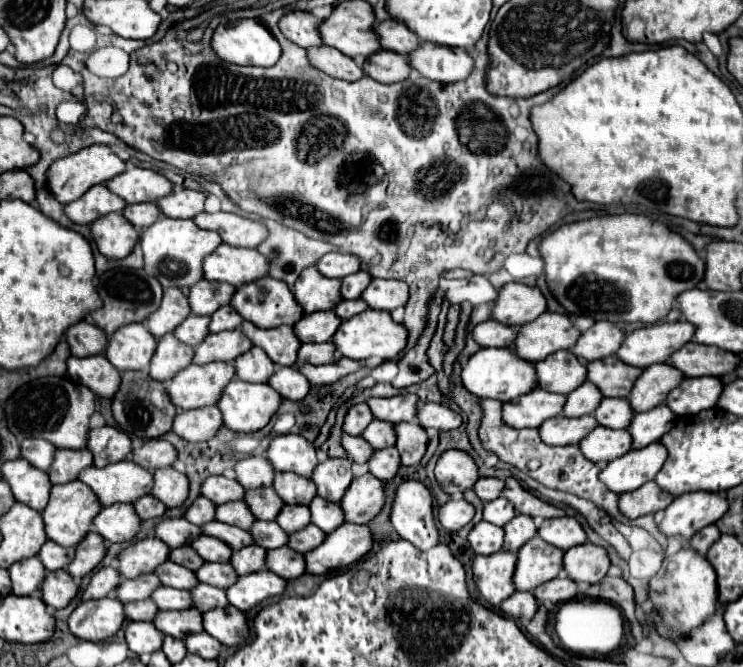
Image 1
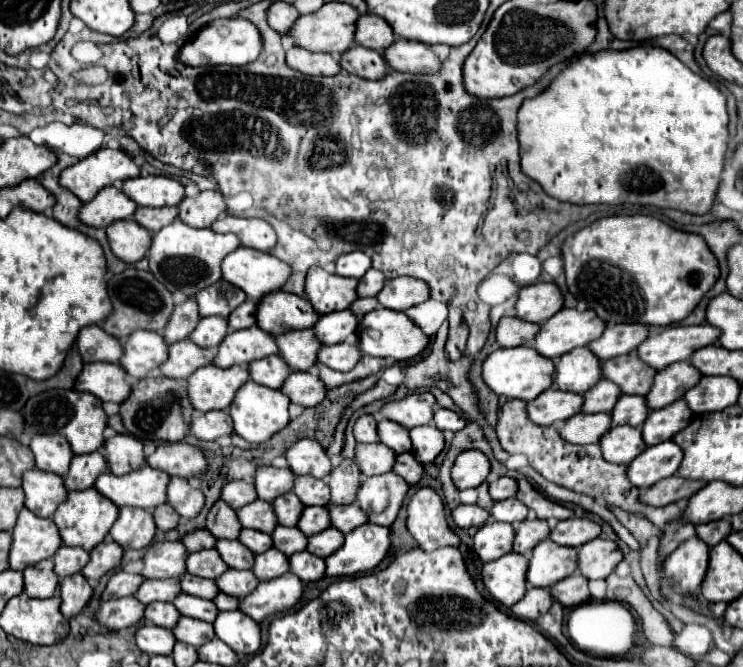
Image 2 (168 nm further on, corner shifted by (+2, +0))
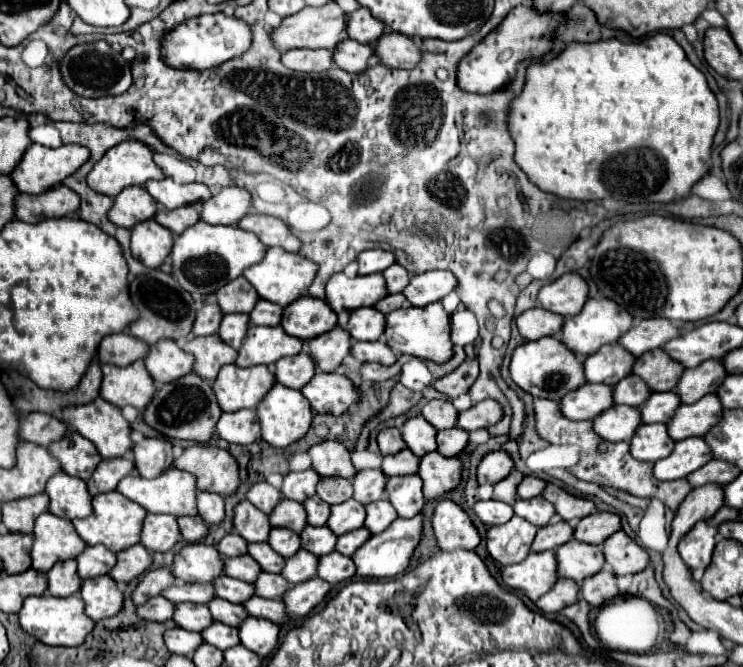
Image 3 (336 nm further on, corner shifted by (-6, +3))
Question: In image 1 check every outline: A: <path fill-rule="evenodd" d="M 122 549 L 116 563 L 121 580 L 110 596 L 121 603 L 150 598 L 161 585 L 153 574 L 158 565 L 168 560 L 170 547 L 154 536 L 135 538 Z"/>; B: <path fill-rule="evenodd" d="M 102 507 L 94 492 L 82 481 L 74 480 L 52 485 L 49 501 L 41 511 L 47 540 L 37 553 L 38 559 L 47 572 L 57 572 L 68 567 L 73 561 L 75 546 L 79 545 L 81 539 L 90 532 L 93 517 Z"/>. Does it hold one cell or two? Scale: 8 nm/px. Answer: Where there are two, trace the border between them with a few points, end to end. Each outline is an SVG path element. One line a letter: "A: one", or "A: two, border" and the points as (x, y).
A: two, border (152, 574), (143, 573), (135, 577), (121, 578)
B: two, border (47, 540), (53, 540), (58, 544), (74, 547)

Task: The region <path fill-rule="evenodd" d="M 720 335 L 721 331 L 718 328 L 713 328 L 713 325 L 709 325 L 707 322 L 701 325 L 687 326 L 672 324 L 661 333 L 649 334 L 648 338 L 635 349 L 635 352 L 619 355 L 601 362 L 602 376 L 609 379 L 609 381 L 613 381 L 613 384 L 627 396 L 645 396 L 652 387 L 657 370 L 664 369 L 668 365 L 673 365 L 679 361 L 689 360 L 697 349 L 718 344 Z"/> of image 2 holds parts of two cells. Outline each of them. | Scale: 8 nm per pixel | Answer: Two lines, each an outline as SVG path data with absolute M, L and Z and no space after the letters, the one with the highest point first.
M707 322L699 325L672 324L661 333L649 334L635 349L640 360L657 370L692 357L697 349L718 344L721 331Z
M633 352L601 362L601 372L603 378L613 381L623 394L645 396L652 387L657 369L645 364Z

